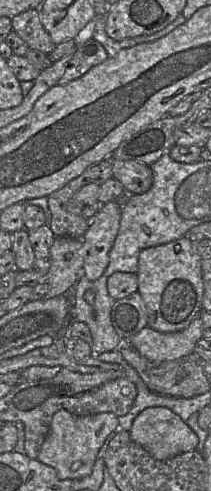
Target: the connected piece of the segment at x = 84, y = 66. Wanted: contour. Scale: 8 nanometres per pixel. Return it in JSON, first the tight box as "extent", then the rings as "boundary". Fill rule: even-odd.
{"extent":[57,31,108,85],"boundary":[[[90,31],[83,34],[80,40],[76,40],[75,53],[64,70],[57,85],[64,85],[75,80],[92,67],[101,64],[108,58],[108,54],[101,43],[94,40]]]}

